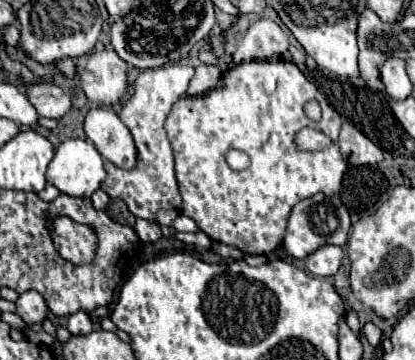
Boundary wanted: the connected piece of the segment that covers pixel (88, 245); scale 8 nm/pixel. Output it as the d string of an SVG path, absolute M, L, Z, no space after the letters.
M55 217L51 237L59 255L73 265L87 265L93 261L97 249L93 227L77 223L71 217Z

